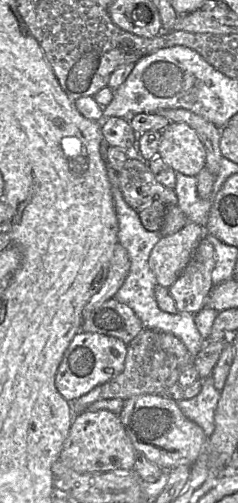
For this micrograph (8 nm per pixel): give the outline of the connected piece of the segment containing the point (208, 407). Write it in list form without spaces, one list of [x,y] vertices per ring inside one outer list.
[[[211,376],[202,379],[202,389],[199,394],[190,399],[177,401],[182,413],[199,425],[209,437],[215,429],[215,413],[221,397]]]

